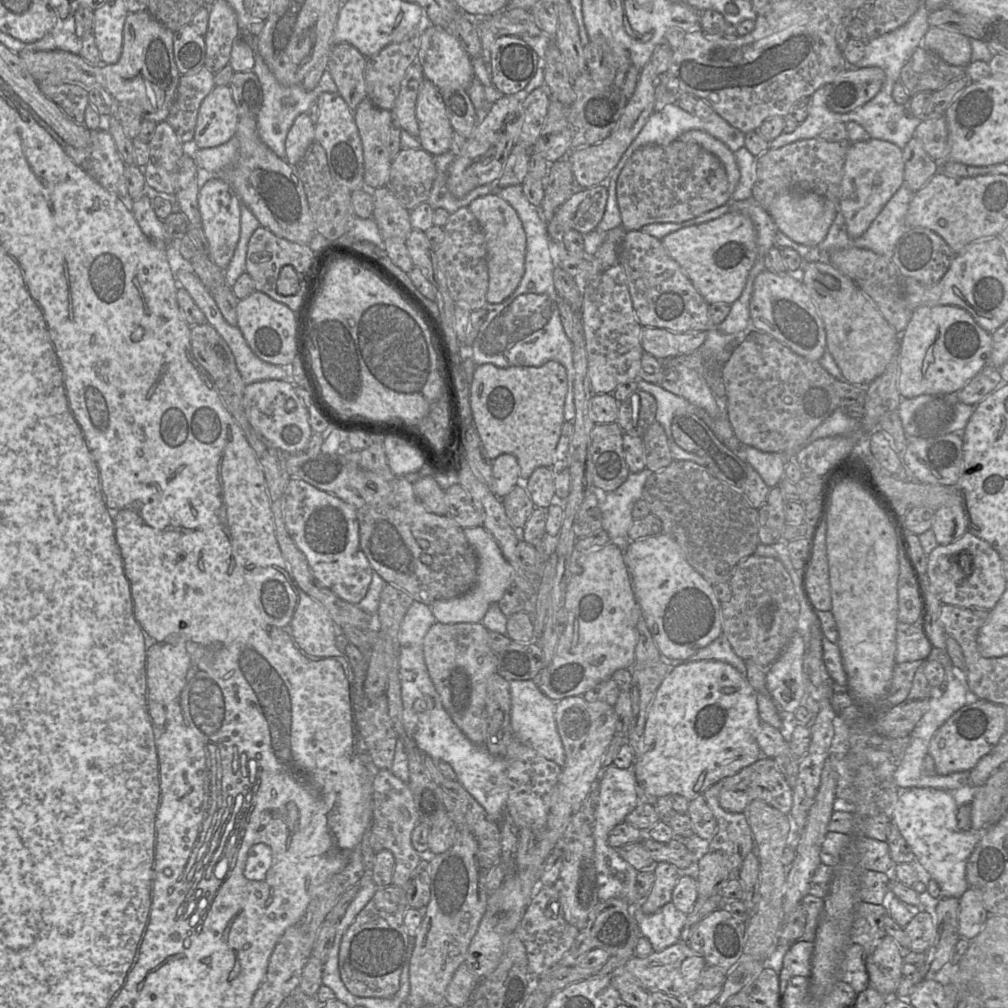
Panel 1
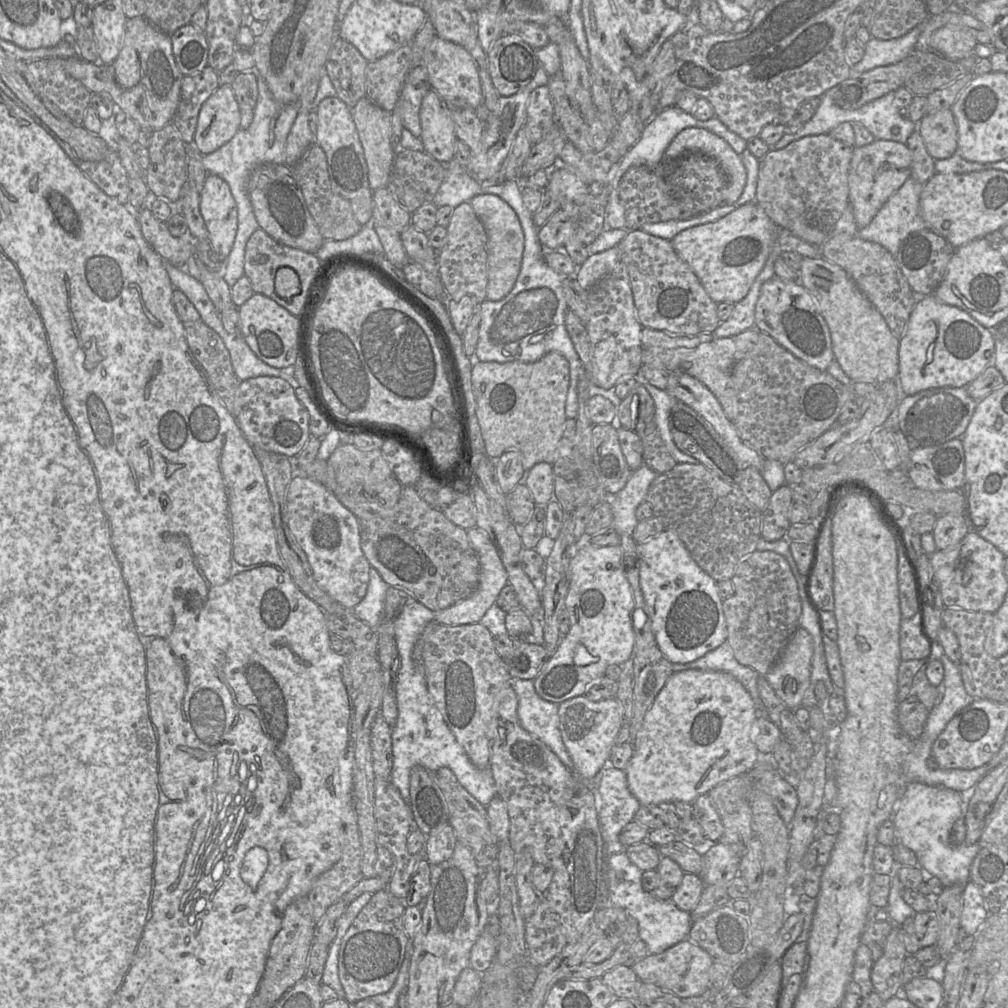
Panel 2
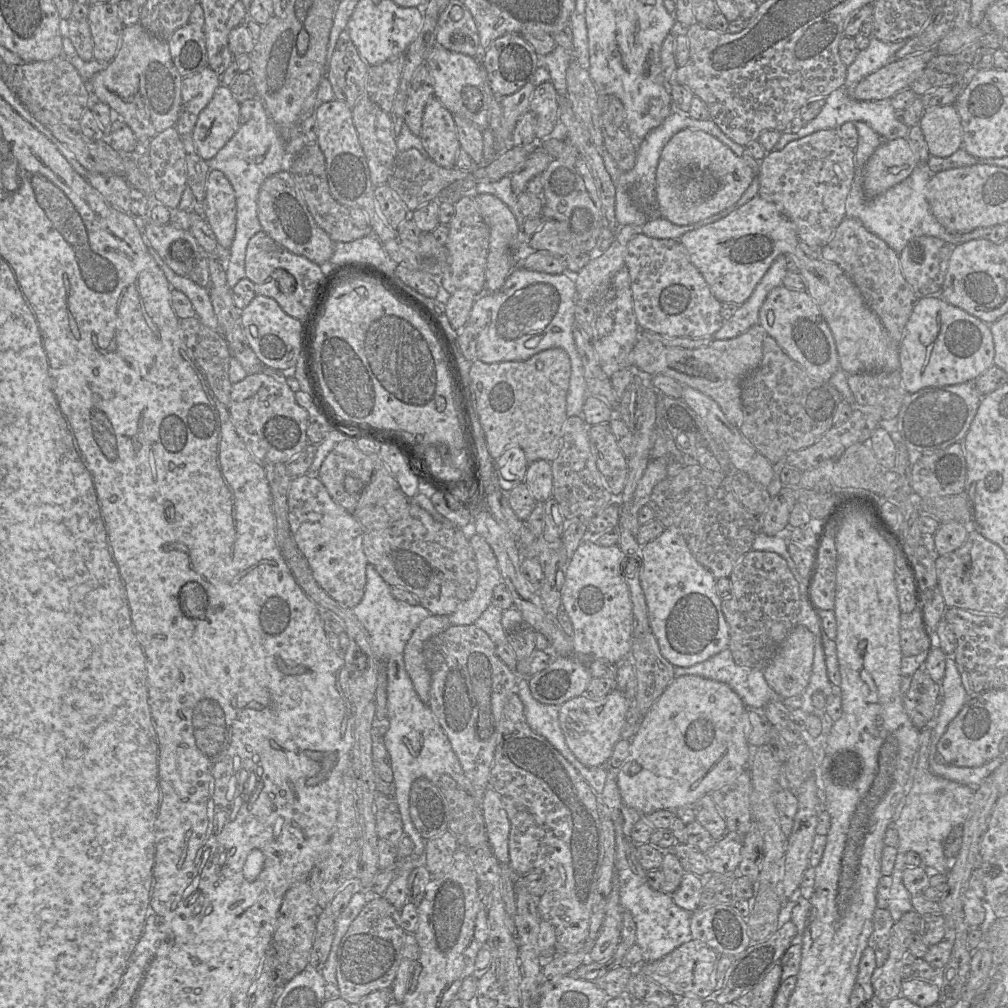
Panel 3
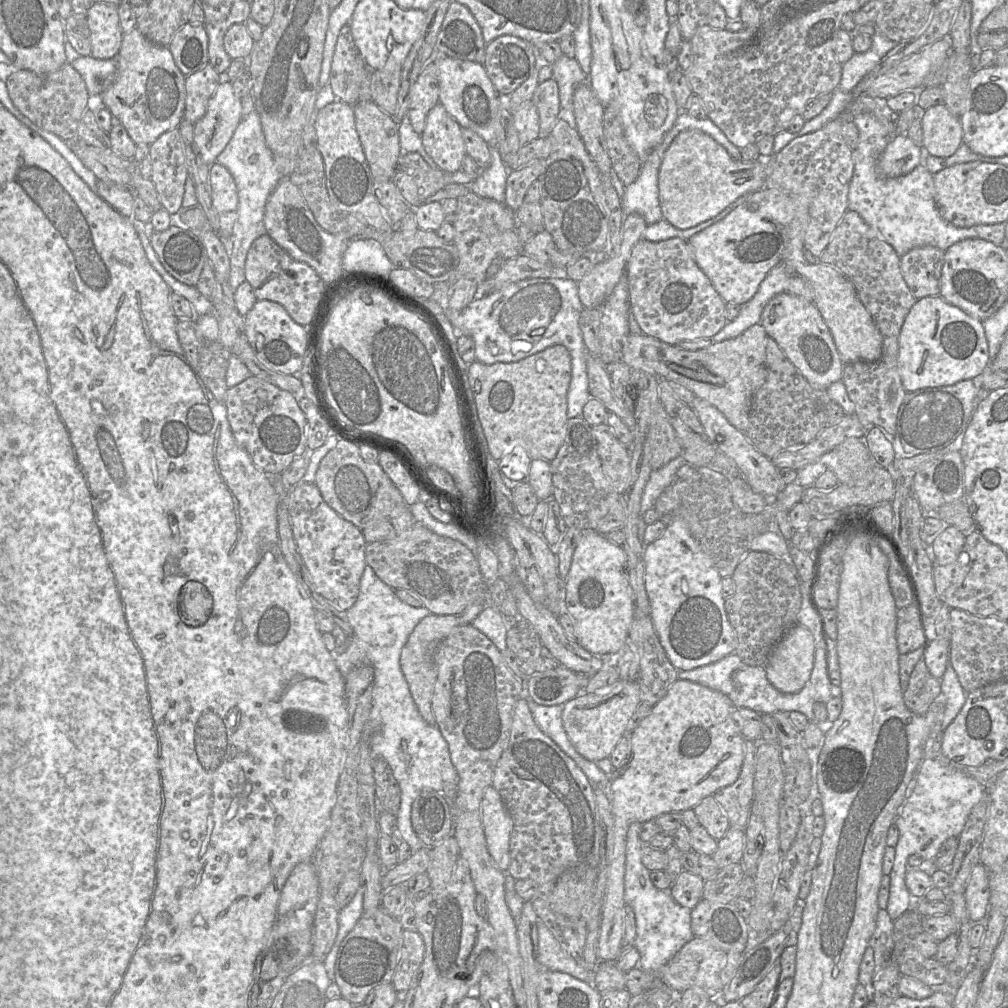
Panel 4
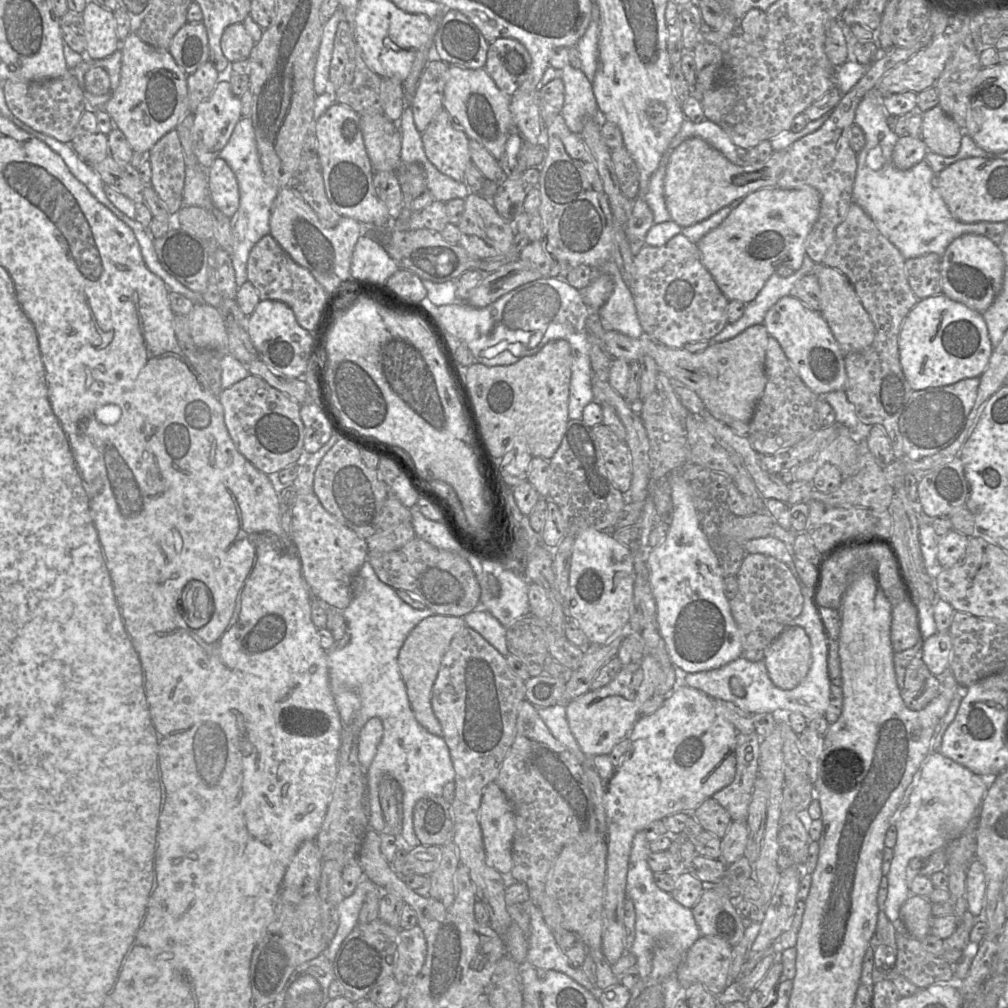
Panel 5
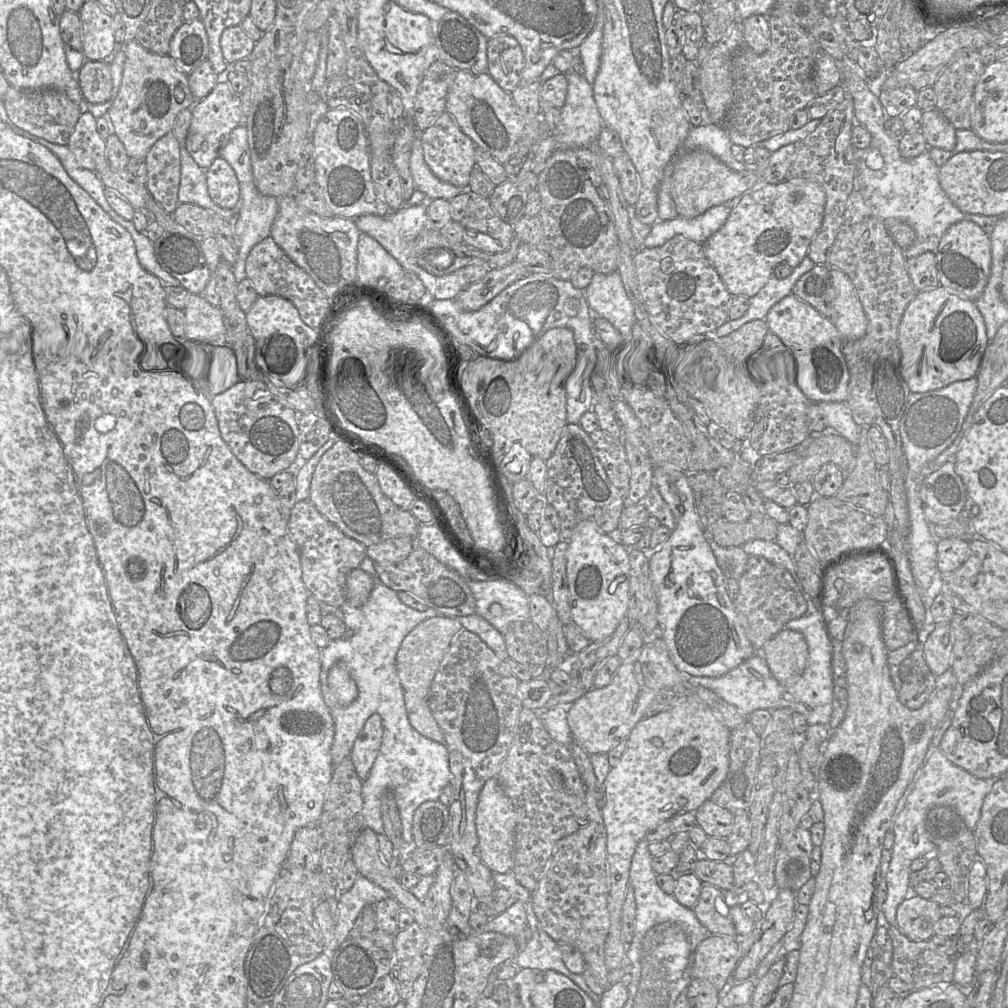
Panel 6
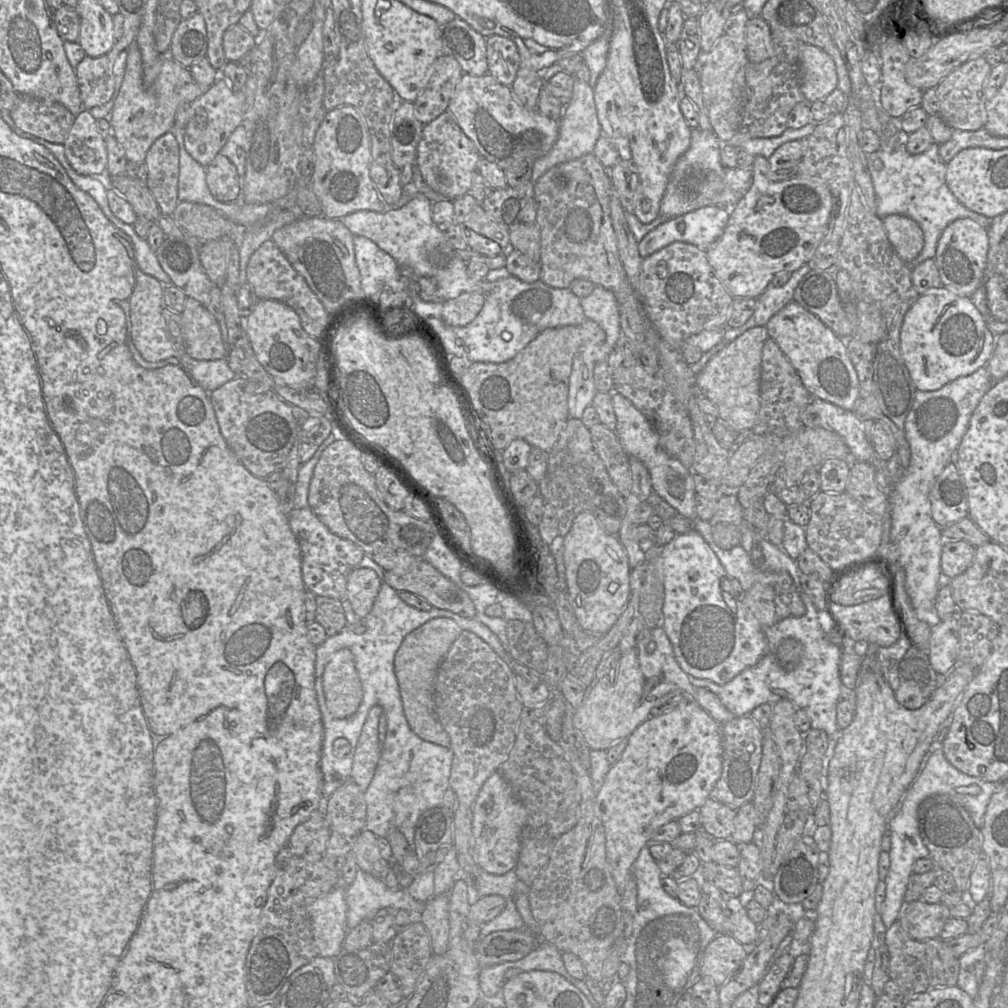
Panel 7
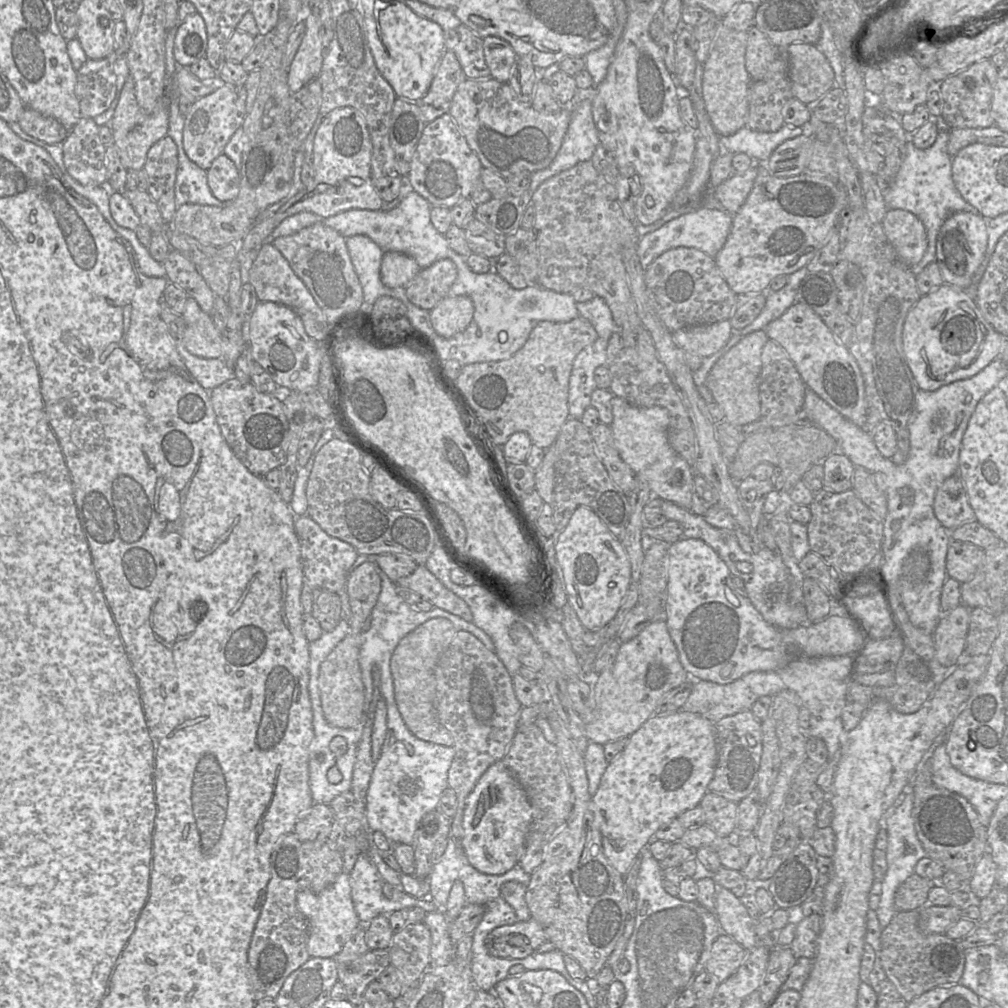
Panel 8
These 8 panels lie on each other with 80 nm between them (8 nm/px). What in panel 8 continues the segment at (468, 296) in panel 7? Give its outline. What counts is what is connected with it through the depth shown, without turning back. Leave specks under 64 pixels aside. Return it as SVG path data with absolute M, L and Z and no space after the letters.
M446 296L430 310L430 321L435 332L443 338L452 338L463 332L474 315L474 304L470 297Z

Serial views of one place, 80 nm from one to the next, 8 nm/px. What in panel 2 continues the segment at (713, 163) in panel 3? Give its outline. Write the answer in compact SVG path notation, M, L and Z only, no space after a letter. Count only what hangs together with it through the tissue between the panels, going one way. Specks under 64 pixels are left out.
M698 127L681 130L668 145L664 159L675 159L685 153L698 152L714 158L725 175L722 205L734 204L743 192L747 173L739 154L721 137Z

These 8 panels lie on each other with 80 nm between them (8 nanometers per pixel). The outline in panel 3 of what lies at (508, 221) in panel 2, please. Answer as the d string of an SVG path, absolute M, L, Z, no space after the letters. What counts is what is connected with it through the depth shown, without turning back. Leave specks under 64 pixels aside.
M479 194L475 196L475 201L490 230L486 290L495 292L501 289L515 268L510 243L520 229L513 212L496 196Z

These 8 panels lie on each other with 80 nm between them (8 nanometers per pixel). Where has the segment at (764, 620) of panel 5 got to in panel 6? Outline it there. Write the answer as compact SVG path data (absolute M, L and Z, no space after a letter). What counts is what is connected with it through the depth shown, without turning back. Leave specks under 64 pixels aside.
M762 556L748 557L745 571L738 583L739 593L734 605L746 618L748 638L756 653L761 652L765 643L784 629L790 620L800 618L807 611L807 603L790 572Z

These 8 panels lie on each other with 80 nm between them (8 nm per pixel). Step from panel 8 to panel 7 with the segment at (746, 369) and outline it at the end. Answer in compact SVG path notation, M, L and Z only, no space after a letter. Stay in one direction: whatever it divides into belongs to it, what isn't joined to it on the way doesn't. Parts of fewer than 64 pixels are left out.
M766 326L748 329L712 356L695 376L696 386L718 410L718 420L736 432L752 429L757 421L761 406L762 349L768 338Z

